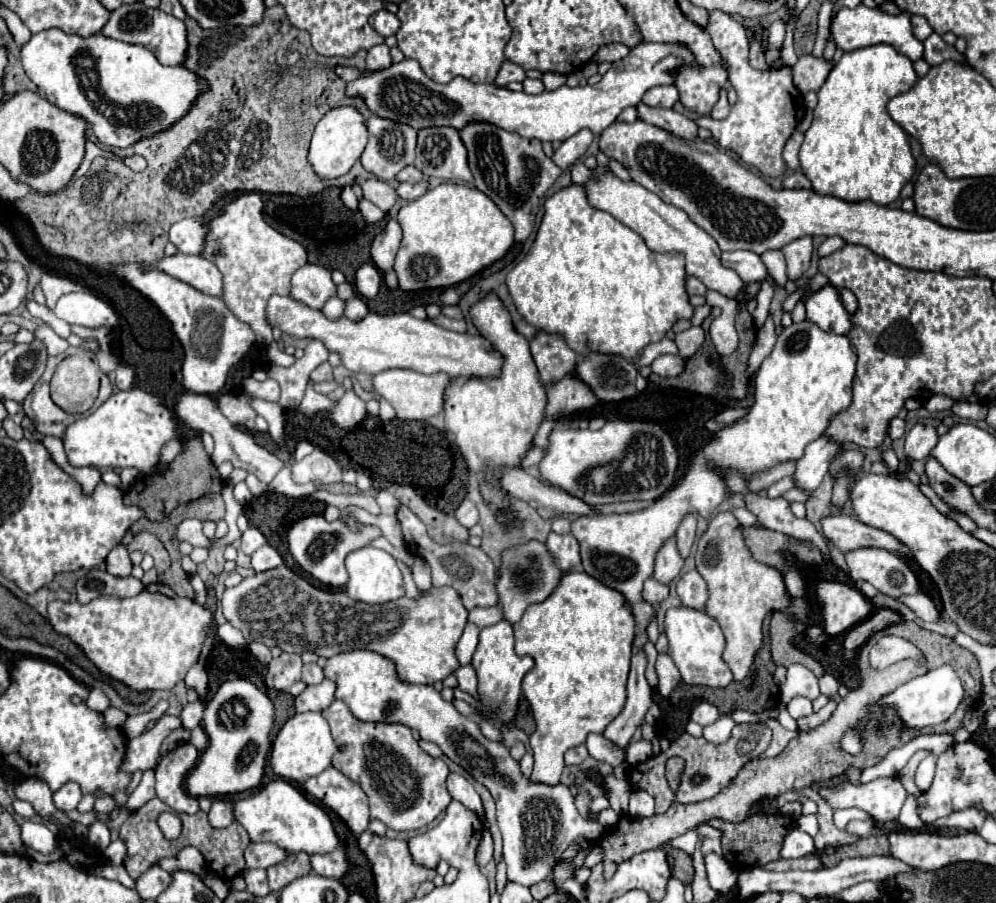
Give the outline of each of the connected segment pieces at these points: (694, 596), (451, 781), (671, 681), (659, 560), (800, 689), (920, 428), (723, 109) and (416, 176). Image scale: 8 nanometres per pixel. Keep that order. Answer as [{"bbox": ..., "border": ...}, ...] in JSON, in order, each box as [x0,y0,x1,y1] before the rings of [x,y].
[{"bbox":[677,571,709,609],"border":[[[697,571],[685,573],[677,583],[677,595],[681,597],[685,607],[691,609],[705,609],[705,601],[709,599],[709,591],[705,579]]]},{"bbox":[447,773,485,823],"border":[[[451,773],[447,777],[447,789],[455,801],[461,801],[469,811],[473,811],[473,813],[477,813],[477,817],[481,817],[481,823],[485,823],[485,809],[483,809],[481,797],[463,775]]]},{"bbox":[655,653,681,697],"border":[[[660,653],[655,663],[657,669],[658,684],[657,691],[661,693],[661,697],[669,697],[671,691],[681,683],[681,675],[679,669],[675,667],[673,659],[667,653]]]},{"bbox":[653,537,685,583],"border":[[[669,537],[669,541],[665,541],[665,545],[657,551],[653,577],[657,581],[661,581],[661,583],[671,583],[679,575],[683,563],[685,561],[683,561],[683,557],[677,551],[677,539]]]},{"bbox":[781,663,819,703],"border":[[[793,663],[787,669],[787,681],[781,685],[781,699],[783,703],[789,703],[793,697],[807,697],[807,699],[817,699],[819,697],[819,685],[815,673],[801,665]]]},{"bbox":[905,425,937,459],"border":[[[915,425],[905,435],[905,453],[909,459],[925,459],[937,445],[937,433],[931,425]]]},{"bbox":[711,89,729,119],"border":[[[721,89],[721,93],[719,93],[719,101],[715,103],[715,107],[711,109],[711,117],[713,119],[725,119],[727,115],[729,115],[729,103],[727,103],[727,91],[725,89]]]},{"bbox":[397,165,425,183],"border":[[[407,165],[407,167],[401,169],[399,175],[397,175],[397,181],[407,181],[407,183],[419,183],[419,181],[423,181],[423,179],[425,179],[425,175],[423,175],[415,165]]]}]

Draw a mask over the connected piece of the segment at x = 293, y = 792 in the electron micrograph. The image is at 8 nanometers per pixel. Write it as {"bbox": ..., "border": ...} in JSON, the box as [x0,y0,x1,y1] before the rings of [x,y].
{"bbox":[235,779,339,853],"border":[[[275,779],[263,791],[237,801],[235,819],[247,829],[251,841],[269,841],[287,853],[331,853],[339,845],[329,815],[285,779]]]}

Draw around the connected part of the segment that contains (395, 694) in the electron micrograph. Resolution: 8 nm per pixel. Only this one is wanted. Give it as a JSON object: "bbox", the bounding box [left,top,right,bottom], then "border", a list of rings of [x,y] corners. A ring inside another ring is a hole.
{"bbox":[323,651,603,887],"border":[[[347,651],[331,657],[323,667],[325,677],[337,683],[335,699],[347,703],[351,713],[361,721],[383,721],[383,723],[403,723],[417,729],[421,739],[437,743],[441,751],[481,785],[489,789],[497,805],[497,821],[503,833],[503,857],[507,863],[509,881],[531,887],[543,881],[555,867],[561,853],[577,837],[585,837],[591,843],[601,837],[603,827],[593,821],[585,821],[567,785],[541,785],[529,781],[521,773],[519,761],[509,755],[503,743],[493,743],[483,737],[479,725],[461,715],[453,703],[445,701],[433,685],[409,685],[401,683],[395,673],[393,661],[381,657],[373,651]],[[501,787],[501,793],[499,793]]]}

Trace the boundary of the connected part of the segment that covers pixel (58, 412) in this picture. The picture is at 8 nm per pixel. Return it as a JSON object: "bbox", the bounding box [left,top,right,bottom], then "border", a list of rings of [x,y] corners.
{"bbox":[22,355,77,439],"border":[[[61,355],[49,359],[43,377],[37,381],[37,385],[22,403],[25,415],[32,420],[41,435],[51,435],[59,439],[61,439],[61,433],[65,433],[65,425],[71,425],[73,421],[77,421],[77,415],[65,413],[61,407],[53,403],[49,395],[49,381],[51,381],[55,365],[61,359],[63,359]]]}

